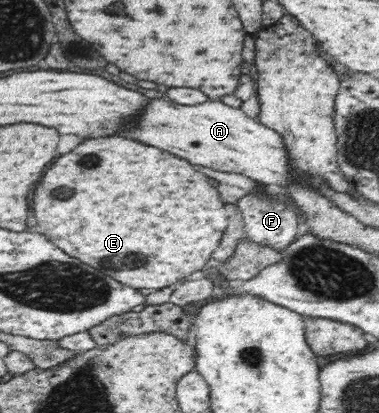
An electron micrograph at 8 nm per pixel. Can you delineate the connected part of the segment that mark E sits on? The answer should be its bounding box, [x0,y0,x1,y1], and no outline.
[32,135,230,290]

